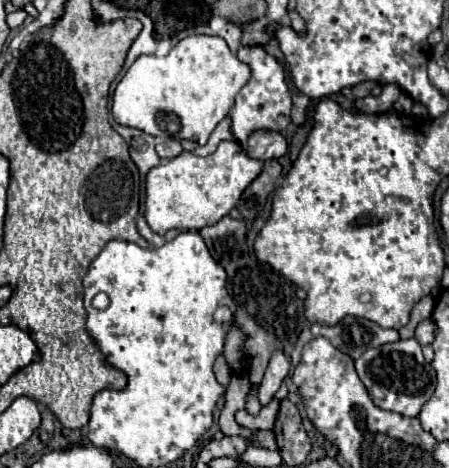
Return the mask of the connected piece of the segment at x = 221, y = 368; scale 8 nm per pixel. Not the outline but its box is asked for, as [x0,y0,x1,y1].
[214,355,233,384]

